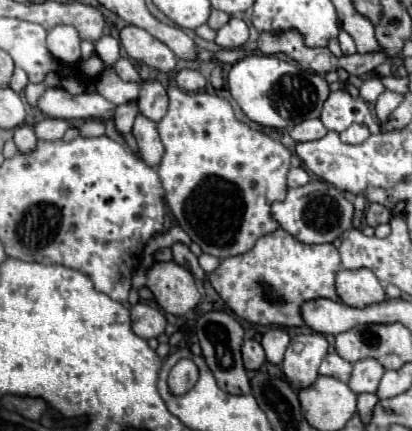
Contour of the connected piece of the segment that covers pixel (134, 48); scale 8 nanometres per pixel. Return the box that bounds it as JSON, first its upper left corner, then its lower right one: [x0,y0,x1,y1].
[119,24,177,72]

